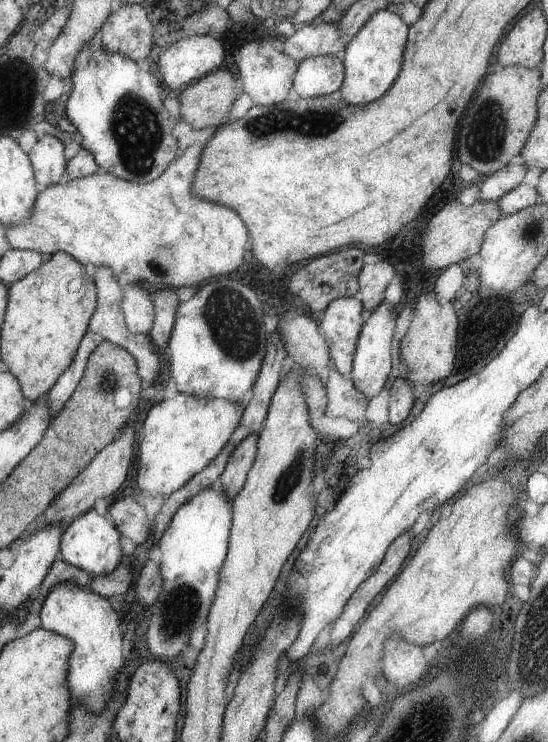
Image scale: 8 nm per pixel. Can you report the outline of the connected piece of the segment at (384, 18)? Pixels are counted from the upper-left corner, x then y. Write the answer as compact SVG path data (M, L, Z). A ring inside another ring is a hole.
M388 9L378 11L371 17L361 31L345 46L346 78L340 92L342 100L353 105L364 106L380 98L392 86L404 62L406 34L408 34L406 22Z

